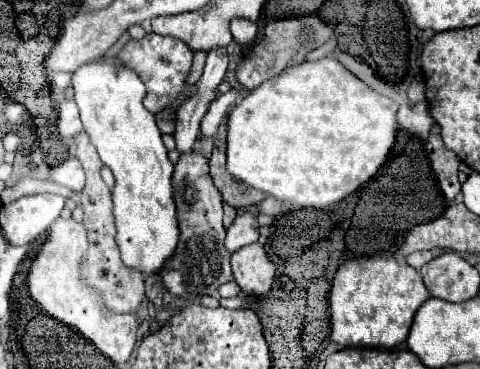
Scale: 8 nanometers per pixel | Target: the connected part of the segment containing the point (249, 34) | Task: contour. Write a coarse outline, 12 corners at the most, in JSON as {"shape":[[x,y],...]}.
{"shape":[[245,18],[231,20],[231,34],[241,46],[255,42],[257,24]]}

